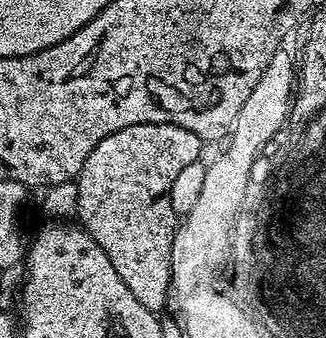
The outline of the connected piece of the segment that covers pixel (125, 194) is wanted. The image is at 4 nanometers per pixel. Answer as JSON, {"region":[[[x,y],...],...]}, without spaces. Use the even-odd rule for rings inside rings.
{"region":[[[141,123],[105,135],[77,178],[78,224],[109,255],[109,263],[133,291],[137,303],[159,311],[171,293],[171,248],[177,216],[168,193],[177,175],[194,161],[203,142],[193,131],[169,123]]]}

